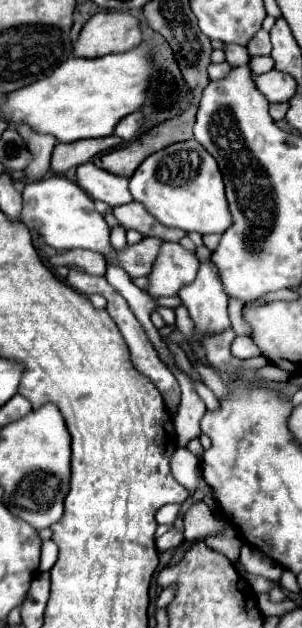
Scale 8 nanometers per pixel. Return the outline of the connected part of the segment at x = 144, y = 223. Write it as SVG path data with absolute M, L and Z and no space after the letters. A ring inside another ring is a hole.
M131 202L125 206L117 206L113 208L115 218L121 222L121 226L131 228L141 232L143 236L155 236L161 238L165 242L179 242L183 236L187 236L183 230L179 228L167 228L163 224L159 224L139 202Z

